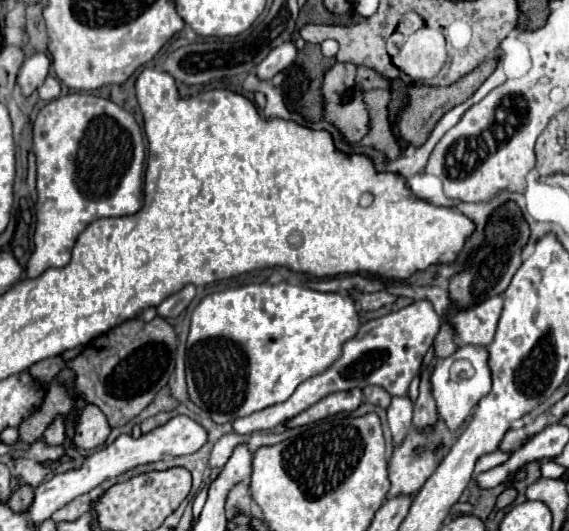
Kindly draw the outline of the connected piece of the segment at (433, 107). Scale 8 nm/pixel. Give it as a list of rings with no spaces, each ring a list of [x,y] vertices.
[[[492,56],[492,58],[484,60],[480,66],[476,66],[476,70],[472,70],[466,76],[462,76],[458,82],[454,82],[450,86],[414,86],[414,88],[410,88],[410,92],[408,92],[410,94],[410,102],[408,102],[408,106],[398,116],[398,120],[400,120],[398,126],[400,126],[400,132],[402,132],[404,140],[414,144],[414,146],[422,146],[428,140],[428,134],[434,130],[436,122],[448,110],[452,110],[454,106],[458,106],[466,98],[470,98],[480,88],[480,84],[496,70],[496,66],[498,66],[498,58]]]

